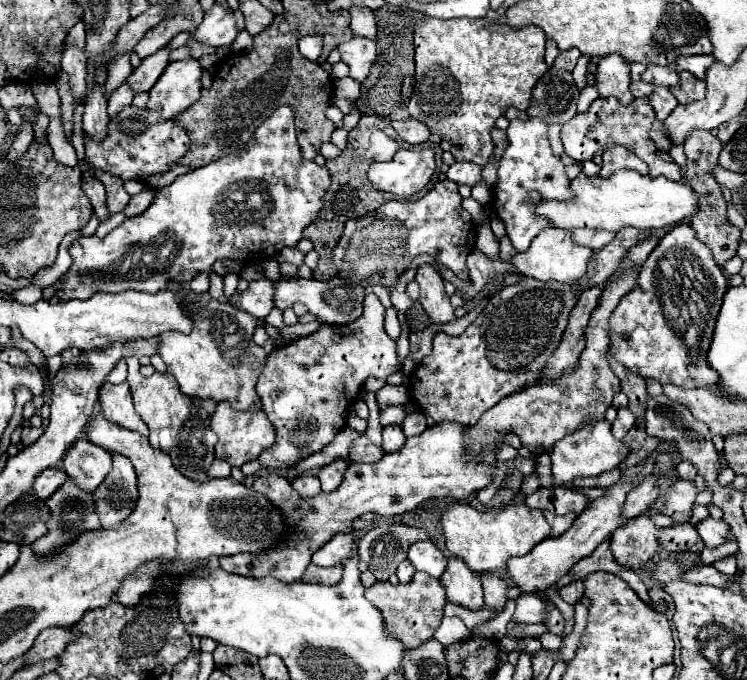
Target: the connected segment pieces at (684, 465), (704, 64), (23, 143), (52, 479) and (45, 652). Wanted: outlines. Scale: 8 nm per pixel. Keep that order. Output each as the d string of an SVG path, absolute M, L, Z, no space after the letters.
M683 460L683 462L677 464L677 472L679 472L679 478L687 478L687 480L695 480L695 476L697 476L695 464L687 462L687 460Z
M677 56L675 62L679 70L687 70L699 80L705 80L705 72L715 62L715 58L713 56Z
M23 120L23 126L19 128L19 134L15 136L15 140L13 140L13 144L11 144L11 150L7 152L5 160L17 162L19 158L23 158L31 142L33 142L33 126L31 126L27 120Z
M47 468L43 470L37 478L35 478L35 484L33 484L33 492L37 494L39 500L47 500L59 486L63 486L67 474L59 468Z
M57 626L57 628L43 630L37 636L31 650L27 652L27 664L33 664L35 660L45 660L45 658L53 658L53 656L61 654L71 640L75 640L75 636L73 636L69 626L61 626L61 628Z

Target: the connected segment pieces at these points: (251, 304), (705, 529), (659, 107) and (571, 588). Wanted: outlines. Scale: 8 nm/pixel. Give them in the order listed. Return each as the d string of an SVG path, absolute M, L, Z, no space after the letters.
M257 280L251 282L249 288L245 292L235 292L231 294L231 304L243 312L249 312L251 316L257 318L265 318L271 308L273 308L273 300L271 300L271 280Z
M709 516L709 518L693 524L693 526L699 532L699 536L701 536L701 540L707 548L715 548L715 546L719 546L727 540L729 524L725 524L723 520L715 520L715 518Z
M655 86L653 88L653 94L651 94L651 106L655 108L655 112L657 112L657 120L665 120L671 112L673 112L673 108L677 106L679 102L675 100L675 96L667 90L667 88L663 88L663 86Z
M575 580L575 582L571 582L571 584L567 584L567 586L563 586L563 588L559 590L561 598L563 598L565 602L569 602L569 604L579 602L579 600L581 600L581 596L583 596L583 592L585 592L583 580Z

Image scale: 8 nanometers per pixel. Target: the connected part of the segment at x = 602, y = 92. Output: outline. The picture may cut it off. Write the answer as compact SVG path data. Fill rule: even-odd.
M619 54L599 58L595 72L595 88L599 96L615 96L621 104L629 104L633 94L629 92L629 64Z

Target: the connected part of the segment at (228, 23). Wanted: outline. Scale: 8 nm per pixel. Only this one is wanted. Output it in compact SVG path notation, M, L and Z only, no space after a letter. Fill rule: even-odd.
M213 4L211 10L205 12L203 22L197 26L197 30L193 32L193 36L209 46L231 46L233 40L237 38L237 22L235 22L235 14L229 8L229 4Z

